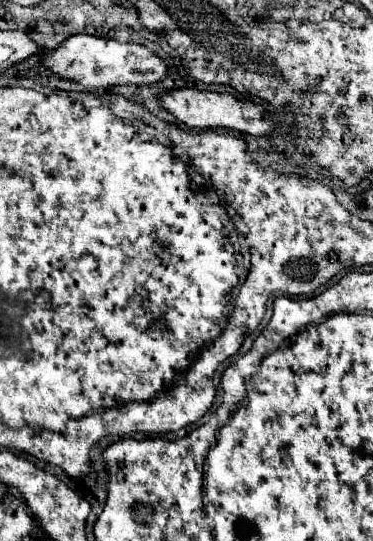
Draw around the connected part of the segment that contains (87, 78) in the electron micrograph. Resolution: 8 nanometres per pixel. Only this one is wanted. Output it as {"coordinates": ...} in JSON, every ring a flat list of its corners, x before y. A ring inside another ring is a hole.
{"coordinates":[[73,35,63,41,51,55,45,55,43,65,57,73,59,77,73,79,81,83,85,89,111,87,111,85,151,85,165,79,169,67,167,63,147,49,141,43,121,43,113,39,101,39,93,35]]}

